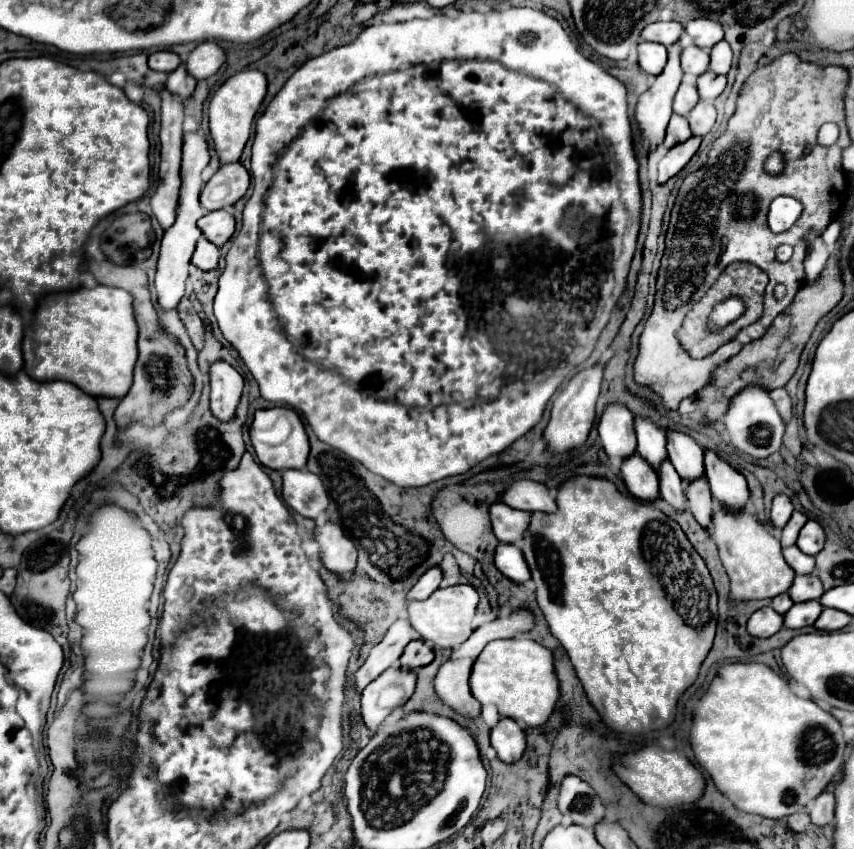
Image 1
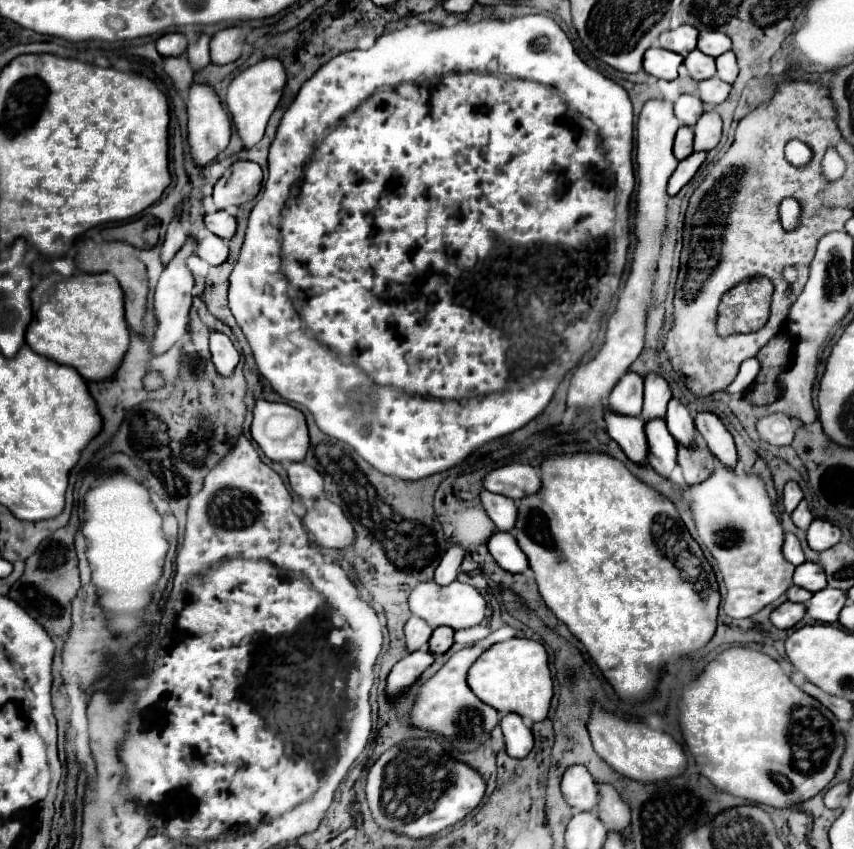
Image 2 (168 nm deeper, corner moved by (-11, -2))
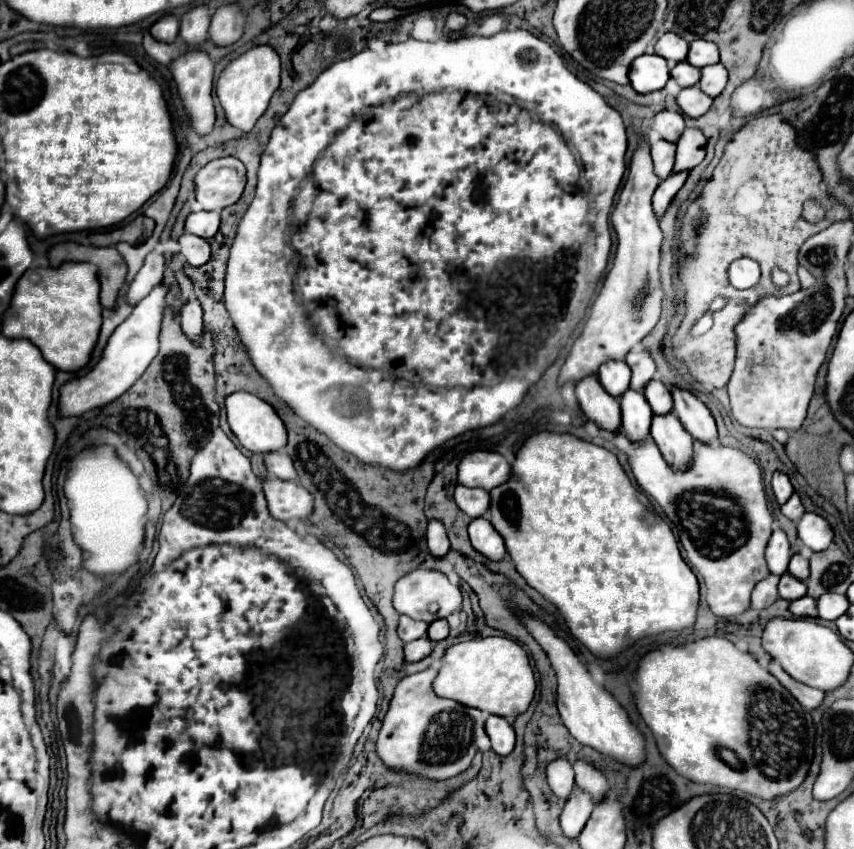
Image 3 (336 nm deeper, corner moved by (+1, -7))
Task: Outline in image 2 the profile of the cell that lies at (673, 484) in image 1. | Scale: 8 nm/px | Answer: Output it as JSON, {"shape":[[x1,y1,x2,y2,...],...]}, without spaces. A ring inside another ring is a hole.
{"shape":[[665,420,661,422,649,422,645,426,647,442,649,442,649,464,651,468,661,474,663,478,669,478,671,472,677,468,677,442,669,434]]}

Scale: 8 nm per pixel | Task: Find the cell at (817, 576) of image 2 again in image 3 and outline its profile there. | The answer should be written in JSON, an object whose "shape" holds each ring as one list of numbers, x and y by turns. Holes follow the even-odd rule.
{"shape":[[799,551,791,557,789,573,791,573,791,575,795,575,797,579,807,579,807,577,809,577,809,561,807,561,807,559,803,559,803,555,801,555]]}

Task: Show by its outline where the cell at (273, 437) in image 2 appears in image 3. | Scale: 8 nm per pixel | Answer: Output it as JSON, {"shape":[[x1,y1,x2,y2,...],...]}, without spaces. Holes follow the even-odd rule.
{"shape":[[245,391,231,393,225,397,225,409,227,409,229,427,245,449,249,449,253,453,263,453,263,451,279,451,285,447,287,431,285,431,283,421,275,413,275,409,269,403,265,403,263,399,259,399,257,395,245,393]]}

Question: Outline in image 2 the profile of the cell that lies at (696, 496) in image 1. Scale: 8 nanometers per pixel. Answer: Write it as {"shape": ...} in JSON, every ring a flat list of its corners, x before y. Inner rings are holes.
{"shape":[[701,442,701,446,693,446,693,450,685,450,683,446,679,446,677,460,683,470,683,478,687,486,697,486,705,482,717,466,717,460,713,458,705,442]]}

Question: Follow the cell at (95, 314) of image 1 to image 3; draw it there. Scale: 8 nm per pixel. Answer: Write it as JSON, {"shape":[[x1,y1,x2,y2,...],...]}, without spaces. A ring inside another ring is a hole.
{"shape":[[63,263,61,267,31,267,15,285,11,303,1,317,5,337,27,339,39,347,55,369,77,371,89,363,101,327,97,267,93,263]]}

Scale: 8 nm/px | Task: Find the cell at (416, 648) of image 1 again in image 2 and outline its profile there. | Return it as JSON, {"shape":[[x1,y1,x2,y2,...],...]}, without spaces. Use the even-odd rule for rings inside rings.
{"shape":[[447,626,433,630,431,638,429,638,429,652,431,654,445,654,453,644,453,630,449,630]]}

